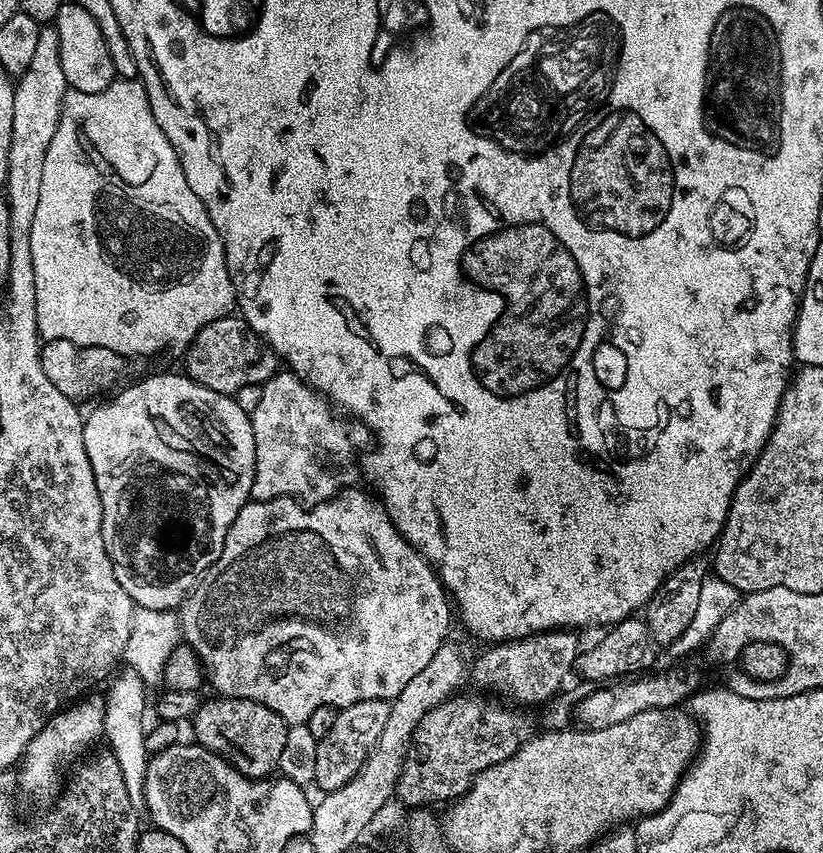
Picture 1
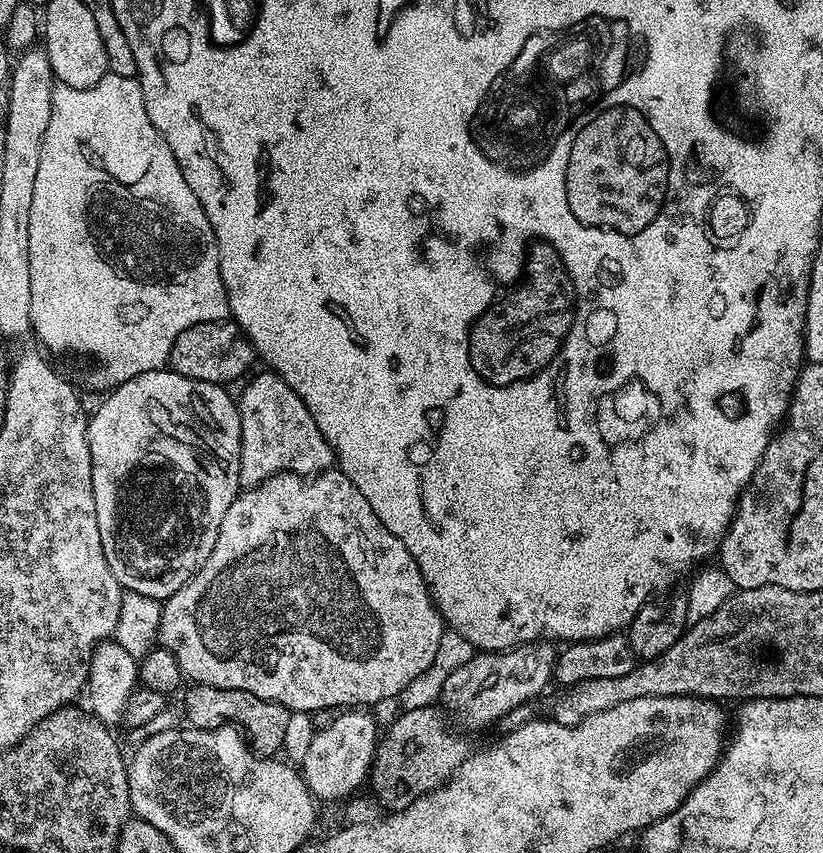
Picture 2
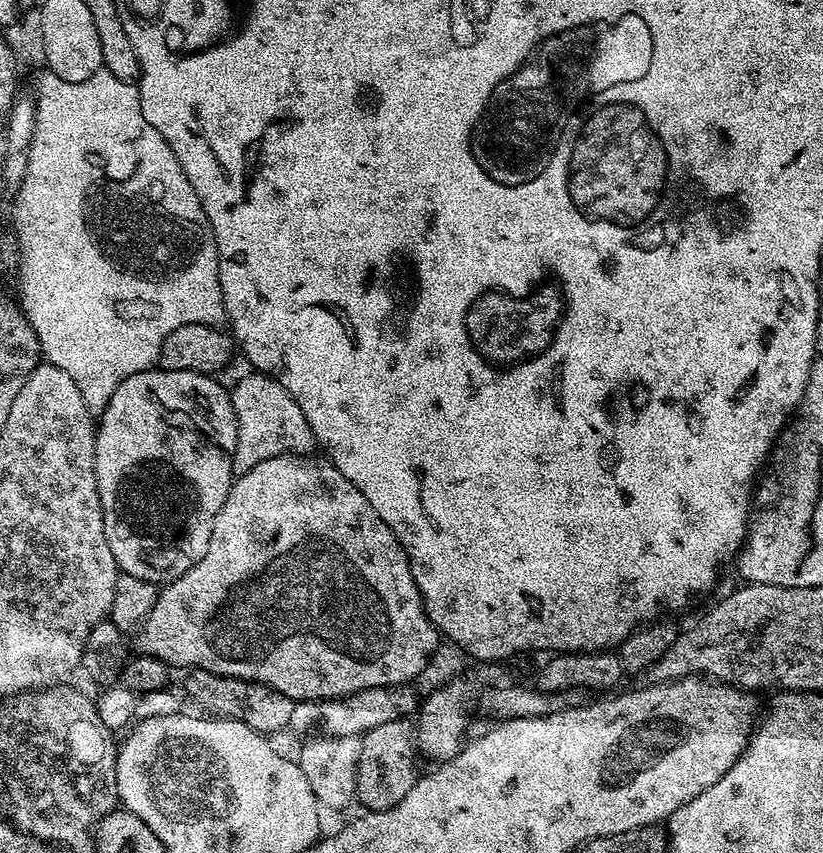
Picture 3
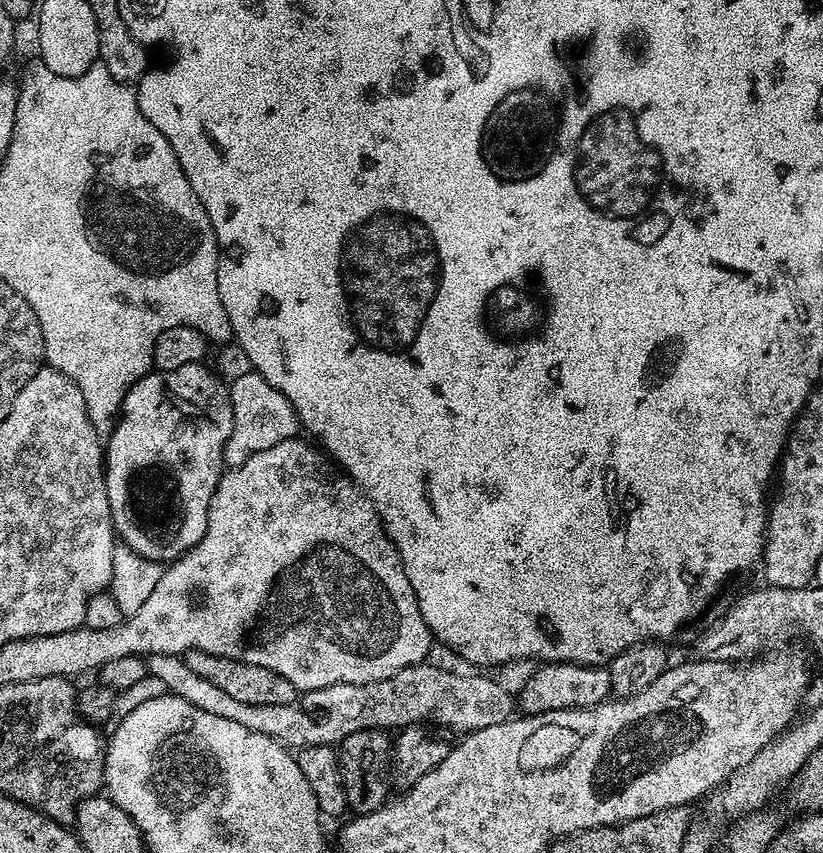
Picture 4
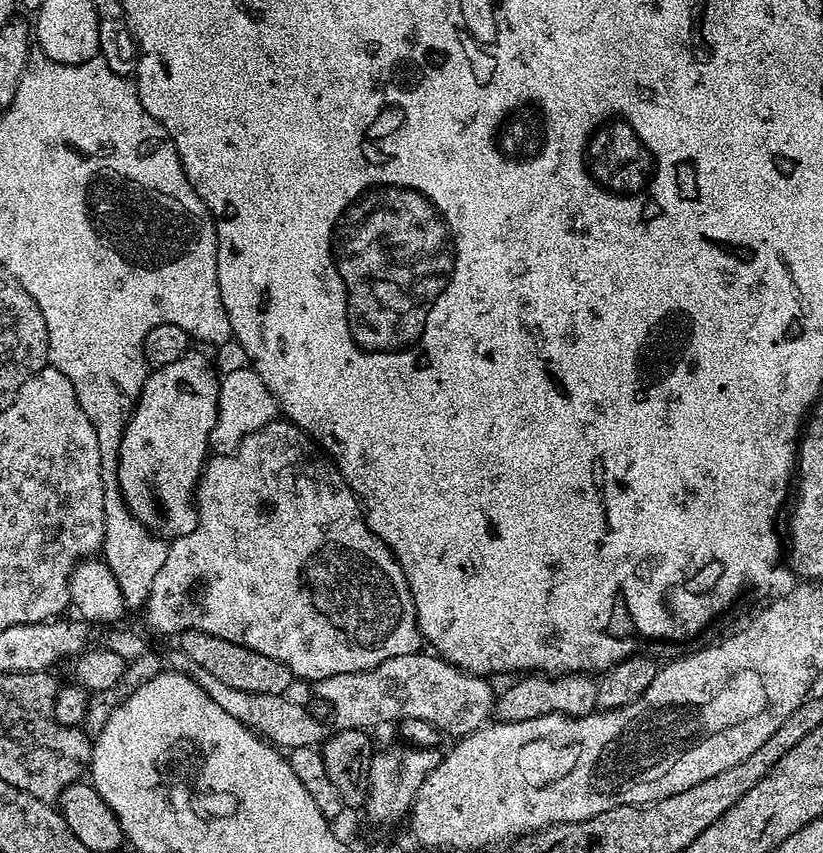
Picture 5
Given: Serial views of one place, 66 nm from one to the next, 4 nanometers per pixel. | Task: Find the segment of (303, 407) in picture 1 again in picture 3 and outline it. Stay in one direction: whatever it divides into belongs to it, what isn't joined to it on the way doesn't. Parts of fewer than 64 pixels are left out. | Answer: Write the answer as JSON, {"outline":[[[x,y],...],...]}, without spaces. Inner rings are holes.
{"outline":[[[255,370],[249,373],[230,388],[236,415],[236,449],[232,455],[232,471],[236,476],[246,474],[258,466],[258,462],[266,462],[266,458],[308,454],[314,448],[310,422],[306,422],[306,414],[298,410],[298,402],[271,376]]]}

